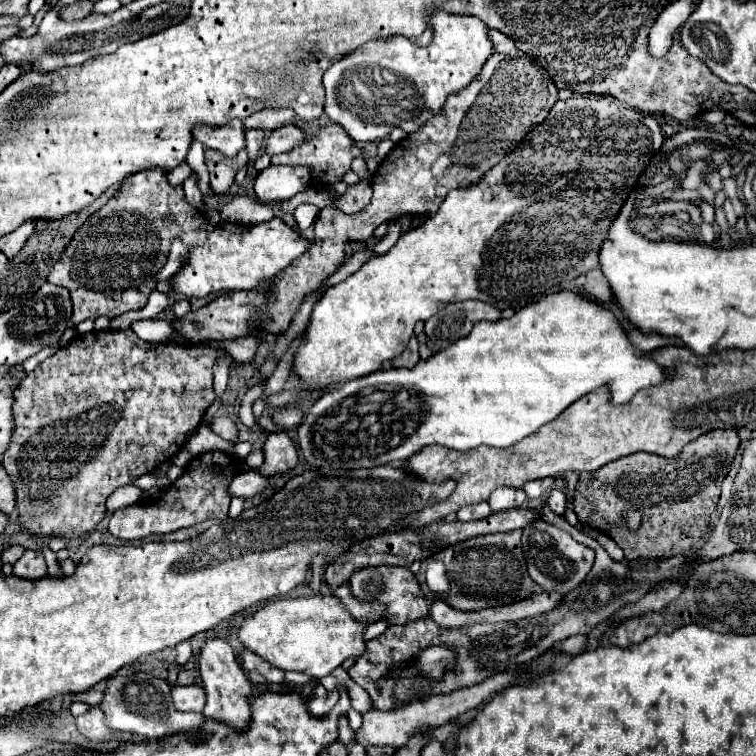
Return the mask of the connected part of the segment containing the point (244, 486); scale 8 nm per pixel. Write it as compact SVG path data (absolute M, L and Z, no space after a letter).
M248 471L248 473L238 473L232 483L228 485L228 495L230 497L254 497L260 489L266 487L266 477Z

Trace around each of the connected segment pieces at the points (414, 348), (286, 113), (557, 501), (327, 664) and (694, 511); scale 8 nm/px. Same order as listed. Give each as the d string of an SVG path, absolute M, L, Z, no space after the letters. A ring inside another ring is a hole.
M412 335L408 347L404 349L404 353L400 357L394 357L390 361L390 365L392 367L414 367L418 363L418 359L420 359L420 355L418 355L418 341L416 341L416 335Z
M262 109L250 117L244 119L244 127L246 129L264 129L264 131L272 131L276 127L282 127L286 123L294 121L294 111L292 109Z
M552 491L550 499L548 499L548 507L556 513L556 515L564 515L566 509L566 497L562 491Z
M314 595L314 597L302 597L302 599L276 599L268 601L264 607L260 607L256 613L248 615L246 621L242 621L238 629L238 639L242 645L256 655L264 657L270 665L276 665L284 671L300 671L314 679L320 679L328 673L332 673L336 667L340 667L348 657L352 655L364 655L364 629L366 623L358 623L332 595Z
M714 429L684 445L674 459L648 453L626 455L592 475L580 475L572 501L574 511L580 521L608 531L628 561L640 557L672 557L674 553L684 555L702 537L710 517L716 513L722 481L730 471L738 447L740 439L734 429ZM632 509L642 515L636 531L630 531L620 521Z

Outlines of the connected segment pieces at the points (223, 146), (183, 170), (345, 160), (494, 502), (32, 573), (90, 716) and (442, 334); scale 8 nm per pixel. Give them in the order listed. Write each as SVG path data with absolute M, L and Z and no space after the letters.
M232 119L230 125L222 125L222 127L210 127L210 125L198 123L192 129L192 135L204 147L218 149L226 157L234 157L246 145L244 143L244 127L242 127L240 119Z
M182 161L180 165L176 165L174 169L168 171L168 181L172 181L172 185L182 185L182 181L192 173L190 165L186 161Z
M328 125L328 127L320 127L316 135L312 135L310 141L298 145L294 151L284 153L284 155L274 155L272 163L284 163L284 165L308 165L312 167L314 173L314 187L324 187L324 185L332 185L336 181L342 179L342 175L346 171L350 171L350 163L354 157L360 155L360 149L354 145L354 153L352 153L352 139L348 137L348 133L344 133L344 129L340 129L340 125Z
M500 487L496 489L490 499L488 499L492 511L506 511L514 507L522 507L526 503L526 493L522 489L512 489L512 487Z
M28 549L16 563L14 563L14 575L20 575L24 579L40 579L48 571L44 555L40 551Z
M90 707L90 711L76 717L76 723L78 723L78 731L82 735L86 735L88 739L102 741L102 739L112 737L112 729L106 725L104 713L102 713L100 707Z
M458 301L446 305L440 313L426 321L424 333L428 335L428 347L432 351L446 349L456 339L466 337L478 321L498 321L502 311L484 301Z

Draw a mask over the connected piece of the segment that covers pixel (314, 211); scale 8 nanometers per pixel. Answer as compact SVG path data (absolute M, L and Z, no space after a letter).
M310 203L300 205L300 207L296 207L296 211L294 211L294 219L296 219L296 223L298 223L298 227L300 227L302 231L308 229L310 225L314 225L316 217L318 217L318 207L316 207L316 205L310 205Z

